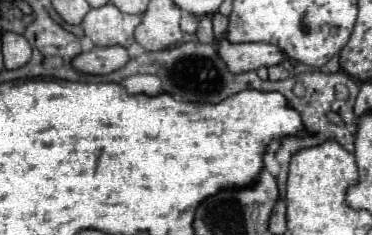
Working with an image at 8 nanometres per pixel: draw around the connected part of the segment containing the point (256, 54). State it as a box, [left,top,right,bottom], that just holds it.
[219,38,289,74]

